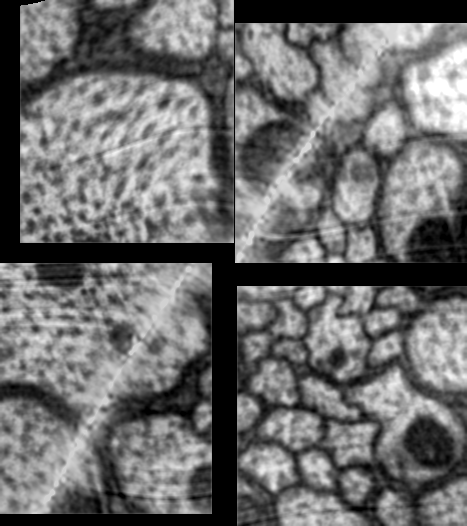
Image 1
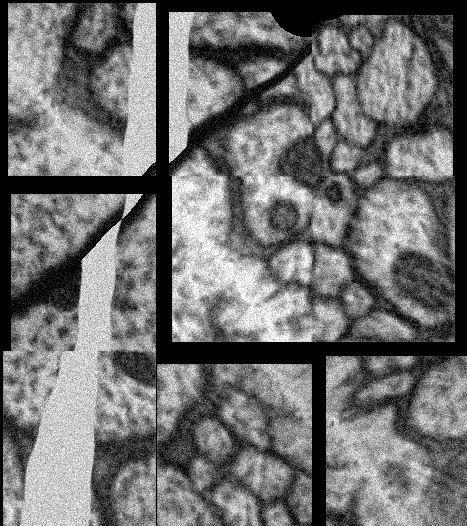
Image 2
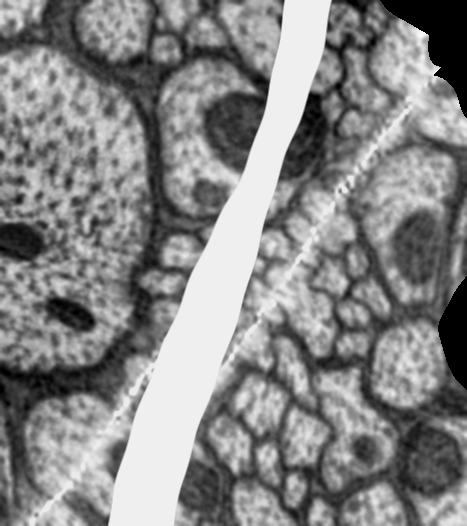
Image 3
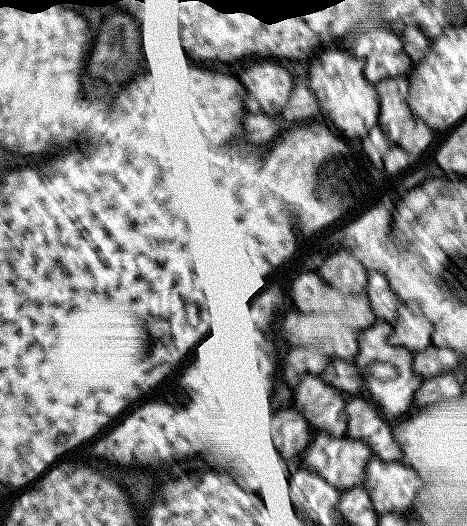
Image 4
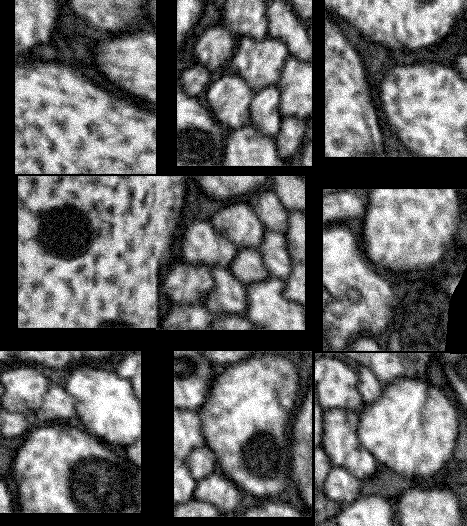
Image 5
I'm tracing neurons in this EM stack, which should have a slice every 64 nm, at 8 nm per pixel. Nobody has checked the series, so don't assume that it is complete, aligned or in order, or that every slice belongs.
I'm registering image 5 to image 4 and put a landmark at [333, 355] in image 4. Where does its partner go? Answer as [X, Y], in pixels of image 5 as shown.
[221, 308]

